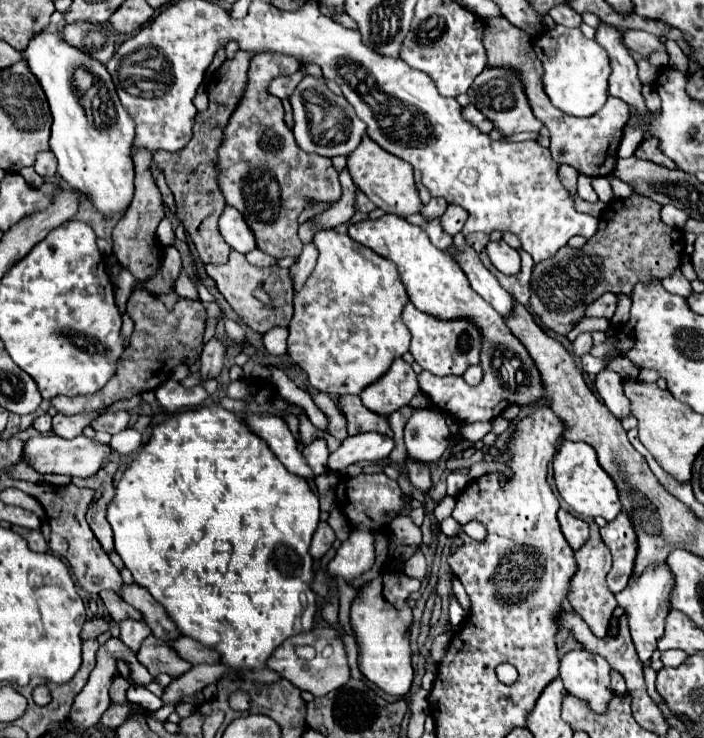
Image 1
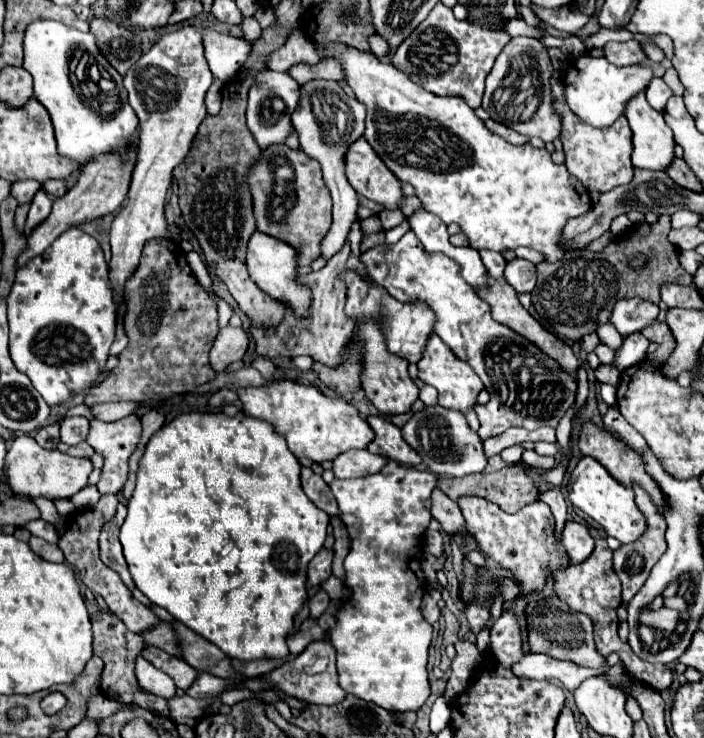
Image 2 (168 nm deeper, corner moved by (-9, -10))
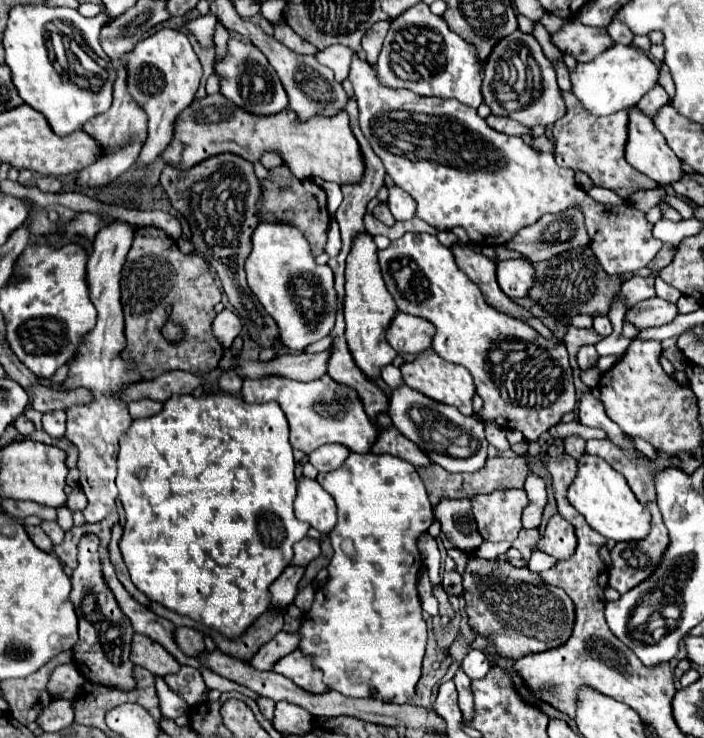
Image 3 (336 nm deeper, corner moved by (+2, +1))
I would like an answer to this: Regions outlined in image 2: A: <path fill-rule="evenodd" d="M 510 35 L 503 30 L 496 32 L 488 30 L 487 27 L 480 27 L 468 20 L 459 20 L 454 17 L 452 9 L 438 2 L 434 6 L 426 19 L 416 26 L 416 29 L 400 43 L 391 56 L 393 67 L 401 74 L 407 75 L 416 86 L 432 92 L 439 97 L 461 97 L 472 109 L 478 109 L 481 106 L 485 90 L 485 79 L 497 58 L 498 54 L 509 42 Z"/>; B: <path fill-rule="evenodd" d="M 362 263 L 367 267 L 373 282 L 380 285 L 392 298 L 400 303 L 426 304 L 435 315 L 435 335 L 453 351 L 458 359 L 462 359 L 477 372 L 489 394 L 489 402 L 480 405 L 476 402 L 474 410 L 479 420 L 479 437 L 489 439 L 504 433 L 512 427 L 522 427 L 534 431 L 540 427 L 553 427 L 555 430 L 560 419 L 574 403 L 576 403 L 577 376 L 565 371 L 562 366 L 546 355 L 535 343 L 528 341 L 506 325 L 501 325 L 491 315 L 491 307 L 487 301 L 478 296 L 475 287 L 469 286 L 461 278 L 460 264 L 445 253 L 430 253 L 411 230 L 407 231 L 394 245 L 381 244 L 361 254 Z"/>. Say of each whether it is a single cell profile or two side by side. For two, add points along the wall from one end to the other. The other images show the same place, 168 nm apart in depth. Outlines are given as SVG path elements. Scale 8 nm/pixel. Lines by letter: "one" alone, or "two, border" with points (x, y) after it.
A: one
B: one

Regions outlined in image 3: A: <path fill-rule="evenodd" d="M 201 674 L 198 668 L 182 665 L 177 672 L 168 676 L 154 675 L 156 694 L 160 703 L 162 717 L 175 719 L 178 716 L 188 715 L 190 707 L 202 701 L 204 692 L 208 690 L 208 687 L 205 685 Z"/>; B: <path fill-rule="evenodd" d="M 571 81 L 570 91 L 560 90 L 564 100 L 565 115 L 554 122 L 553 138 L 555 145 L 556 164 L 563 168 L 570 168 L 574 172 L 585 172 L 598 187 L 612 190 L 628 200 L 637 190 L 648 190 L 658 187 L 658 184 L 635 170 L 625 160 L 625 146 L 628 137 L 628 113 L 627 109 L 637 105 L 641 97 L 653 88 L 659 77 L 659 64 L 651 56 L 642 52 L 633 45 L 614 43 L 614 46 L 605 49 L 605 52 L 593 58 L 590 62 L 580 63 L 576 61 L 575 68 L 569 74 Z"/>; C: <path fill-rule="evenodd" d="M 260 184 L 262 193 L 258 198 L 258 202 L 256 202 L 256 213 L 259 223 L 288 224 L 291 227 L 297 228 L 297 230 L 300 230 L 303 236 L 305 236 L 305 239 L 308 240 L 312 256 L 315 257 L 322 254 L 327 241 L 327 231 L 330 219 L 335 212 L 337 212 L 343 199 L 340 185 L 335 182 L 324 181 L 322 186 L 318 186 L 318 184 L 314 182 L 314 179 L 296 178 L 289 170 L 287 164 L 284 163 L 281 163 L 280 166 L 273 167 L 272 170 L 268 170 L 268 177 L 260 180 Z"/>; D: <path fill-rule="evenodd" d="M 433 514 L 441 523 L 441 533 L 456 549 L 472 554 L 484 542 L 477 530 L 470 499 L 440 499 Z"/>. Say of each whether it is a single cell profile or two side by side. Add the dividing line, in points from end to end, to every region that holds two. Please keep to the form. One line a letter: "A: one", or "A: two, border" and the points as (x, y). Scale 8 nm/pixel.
A: two, border (164, 676), (164, 681), (189, 707)
B: two, border (570, 90), (575, 98), (595, 115), (603, 116), (620, 109), (626, 109)
C: two, border (322, 186), (326, 195), (327, 210), (332, 216)
D: one

